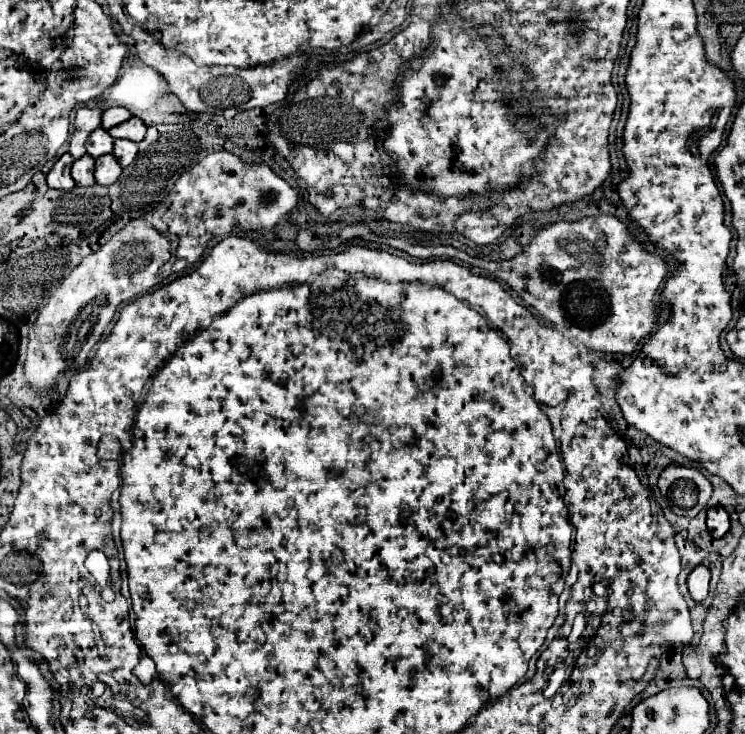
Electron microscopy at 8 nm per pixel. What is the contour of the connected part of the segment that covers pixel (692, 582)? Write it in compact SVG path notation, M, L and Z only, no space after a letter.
M703 565L695 567L695 569L689 573L689 577L687 577L687 589L689 589L689 593L691 593L691 597L693 597L695 601L703 601L703 599L707 597L709 577L711 577L711 575L709 575L707 567L703 567Z

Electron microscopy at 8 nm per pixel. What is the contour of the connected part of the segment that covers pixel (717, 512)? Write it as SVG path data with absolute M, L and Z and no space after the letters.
M721 505L709 507L709 511L707 511L707 529L709 529L711 537L715 537L715 539L721 539L729 531L729 515Z

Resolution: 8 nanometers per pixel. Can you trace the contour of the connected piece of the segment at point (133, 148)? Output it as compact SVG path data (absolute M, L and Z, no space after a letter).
M115 139L113 155L121 167L127 167L137 155L137 145L133 141L127 141L127 139Z

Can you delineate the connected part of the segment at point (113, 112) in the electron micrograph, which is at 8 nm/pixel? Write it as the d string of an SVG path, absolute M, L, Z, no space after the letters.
M113 107L113 109L103 111L103 123L101 123L101 127L109 131L111 127L115 127L115 125L119 125L119 123L123 123L123 121L127 121L131 117L133 117L131 111L127 111L123 107Z

